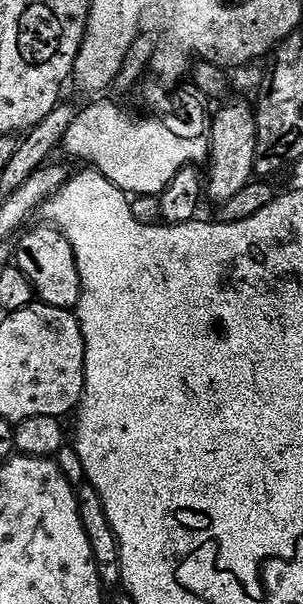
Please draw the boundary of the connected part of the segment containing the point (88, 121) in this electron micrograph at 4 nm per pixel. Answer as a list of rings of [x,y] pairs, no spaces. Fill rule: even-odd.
[[[97,103],[86,111],[78,110],[74,123],[67,129],[63,147],[75,158],[82,159],[85,162],[82,164],[106,175],[124,192],[137,191],[141,197],[153,191],[153,187],[161,187],[169,175],[175,175],[173,167],[185,159],[181,143],[177,143],[165,127],[157,127],[157,123],[144,123],[141,117],[128,115],[123,108],[108,107],[105,103]],[[161,143],[165,143],[165,147],[161,147]],[[157,151],[165,151],[165,159],[157,159]]]

